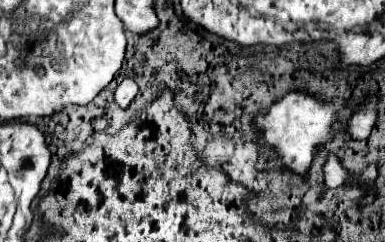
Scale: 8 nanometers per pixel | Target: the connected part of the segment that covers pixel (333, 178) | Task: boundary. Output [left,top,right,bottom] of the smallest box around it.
[325,154,347,188]

